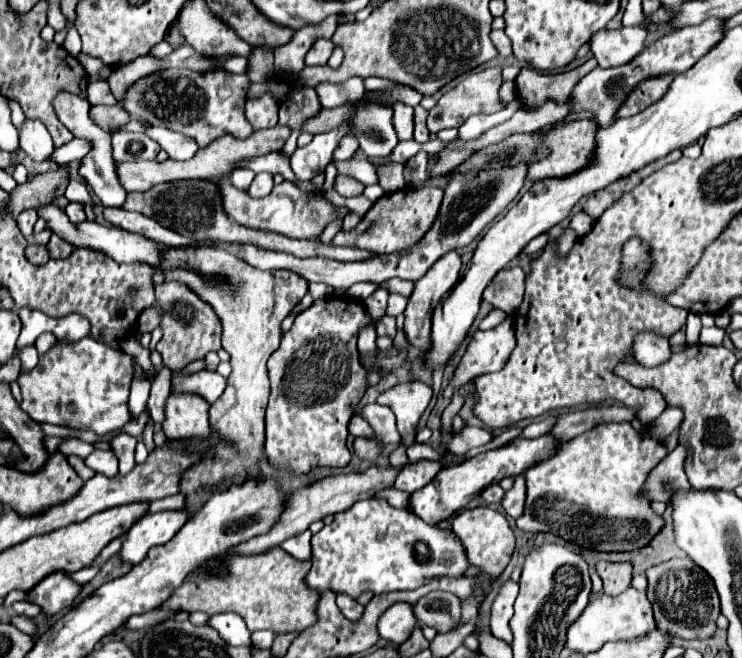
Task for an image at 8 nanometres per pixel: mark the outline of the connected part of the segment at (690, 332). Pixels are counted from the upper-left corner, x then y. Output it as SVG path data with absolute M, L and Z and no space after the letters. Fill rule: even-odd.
M689 314L689 316L687 316L687 322L685 322L687 344L697 344L697 342L699 342L699 332L701 332L699 314Z

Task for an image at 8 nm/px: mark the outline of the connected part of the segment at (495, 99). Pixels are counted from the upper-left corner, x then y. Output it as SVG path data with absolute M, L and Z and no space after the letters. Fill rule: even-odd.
M495 66L495 68L487 68L483 72L477 72L477 74L471 74L469 78L465 78L463 82L459 82L455 88L451 88L447 94L443 94L437 102L437 106L429 112L429 118L427 118L427 128L431 134L437 134L439 130L443 128L459 128L469 116L473 114L479 114L479 112L485 112L485 114L493 114L493 112L499 112L505 108L505 104L501 102L499 98L499 88L501 88L501 68Z

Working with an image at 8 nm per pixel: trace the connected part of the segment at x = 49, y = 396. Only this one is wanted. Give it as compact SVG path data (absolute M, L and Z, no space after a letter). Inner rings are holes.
M91 336L77 342L57 340L55 346L39 356L39 364L19 374L21 410L39 424L57 424L73 430L93 430L107 434L131 420L127 406L129 382L133 378L133 358Z

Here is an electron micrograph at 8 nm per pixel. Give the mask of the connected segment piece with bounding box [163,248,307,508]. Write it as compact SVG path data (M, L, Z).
M167 248L167 256L171 256L171 260L179 260L179 256L187 256L187 260L191 260L191 264L199 264L199 272L227 272L227 276L231 276L231 282L235 282L235 286L231 286L231 288L207 288L207 284L203 284L203 280L199 280L199 276L197 278L191 276L191 272L179 272L179 268L171 268L171 272L163 272L167 280L177 280L177 282L187 284L191 290L197 292L197 296L203 296L203 300L207 300L207 304L213 306L213 310L217 312L217 316L221 320L221 328L223 328L223 334L221 334L223 348L229 352L231 368L233 368L231 376L227 378L225 392L209 408L211 426L213 426L213 430L219 430L219 436L221 436L219 442L213 438L215 458L211 458L207 462L199 462L195 468L189 468L181 480L181 494L187 496L187 506L199 508L213 492L223 492L231 484L243 482L247 476L261 474L259 464L265 460L265 456L263 456L265 420L263 418L265 418L265 406L267 406L267 398L269 398L269 378L267 378L265 362L279 348L283 318L307 294L307 280L303 280L301 276L295 276L293 272L287 272L287 270L255 270L253 266L239 260L237 256L227 256L227 252L215 252L215 248L179 248L179 250Z

